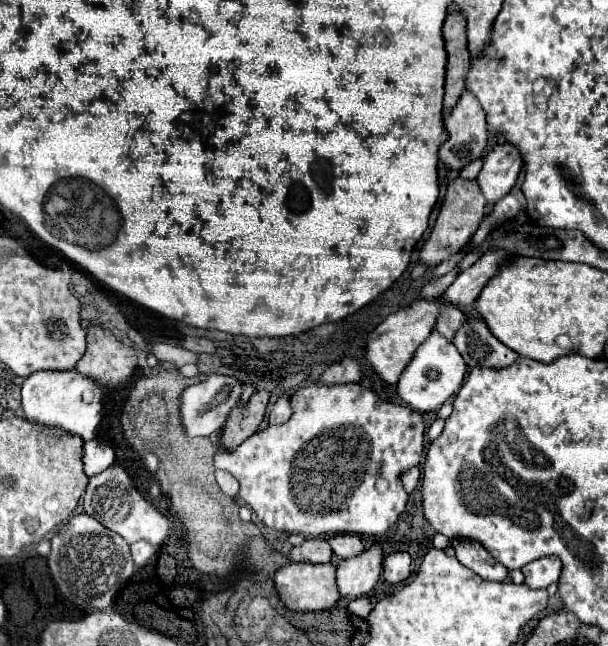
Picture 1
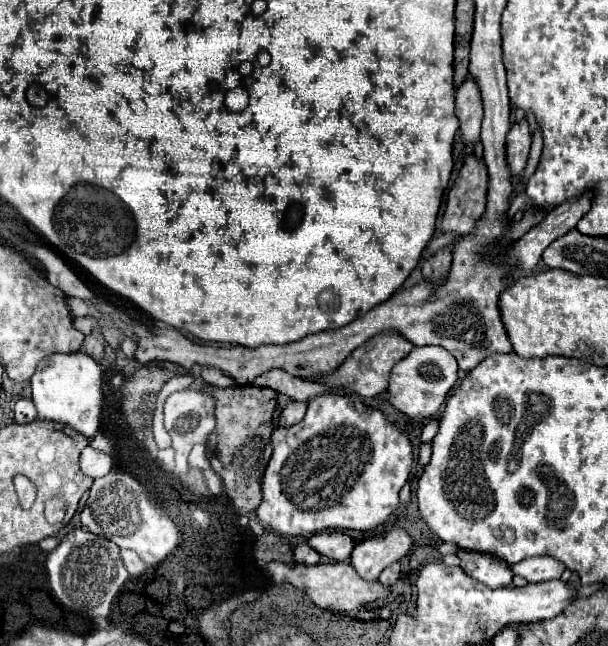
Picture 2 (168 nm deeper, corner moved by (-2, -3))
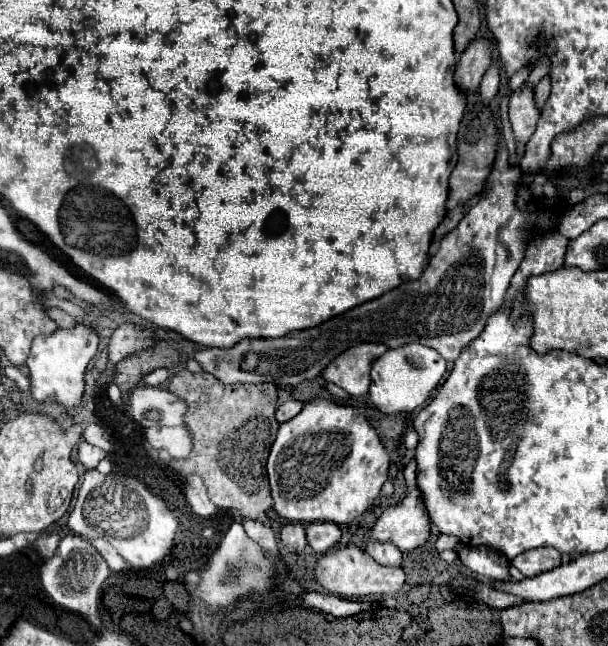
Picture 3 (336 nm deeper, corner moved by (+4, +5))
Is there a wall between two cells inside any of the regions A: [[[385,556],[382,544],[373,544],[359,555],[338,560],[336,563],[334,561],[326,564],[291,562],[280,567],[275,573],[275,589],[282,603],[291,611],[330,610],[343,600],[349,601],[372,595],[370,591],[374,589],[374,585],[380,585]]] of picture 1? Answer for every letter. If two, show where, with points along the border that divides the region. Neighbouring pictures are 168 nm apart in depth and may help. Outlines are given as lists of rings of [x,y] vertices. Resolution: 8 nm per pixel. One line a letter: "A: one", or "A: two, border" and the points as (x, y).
A: two, border (336, 563), (335, 579), (340, 596), (343, 599)

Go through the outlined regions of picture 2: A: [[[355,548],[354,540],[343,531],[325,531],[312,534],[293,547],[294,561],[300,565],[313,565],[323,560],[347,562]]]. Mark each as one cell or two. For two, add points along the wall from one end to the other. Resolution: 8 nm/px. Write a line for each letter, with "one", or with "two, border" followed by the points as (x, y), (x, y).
A: two, border (304, 541), (315, 549), (324, 559)

